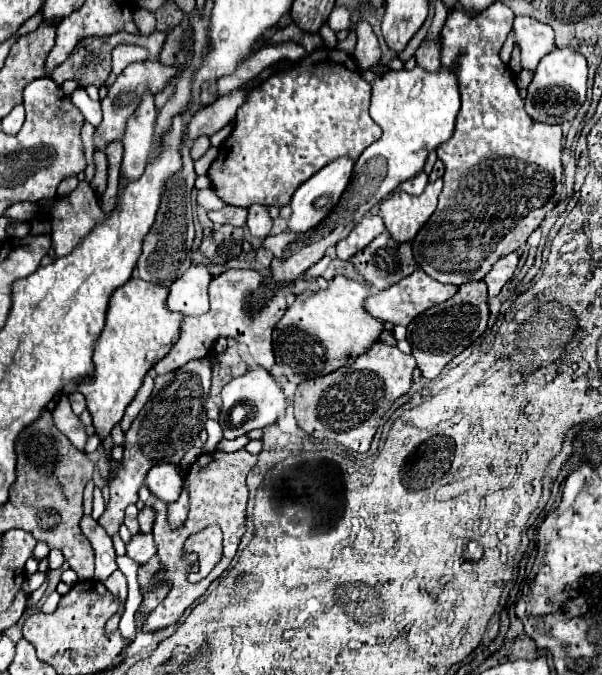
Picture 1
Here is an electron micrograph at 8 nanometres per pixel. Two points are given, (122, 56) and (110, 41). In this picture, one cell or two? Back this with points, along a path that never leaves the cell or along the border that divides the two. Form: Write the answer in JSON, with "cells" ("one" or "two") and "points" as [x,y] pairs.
{"cells":"two","points":[[111,71],[111,53],[120,44],[138,45],[147,48],[150,50],[150,58]]}

